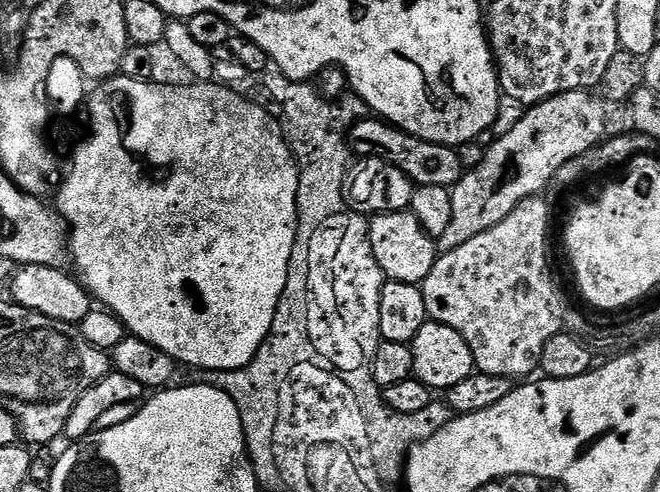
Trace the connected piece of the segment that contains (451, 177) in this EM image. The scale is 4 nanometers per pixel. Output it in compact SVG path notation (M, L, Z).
M371 118L360 120L348 132L348 144L357 152L357 157L384 160L388 164L398 166L412 179L416 186L440 186L452 189L464 177L466 169L460 161L460 152L455 147L446 144L435 144L412 136L389 124L387 120Z

